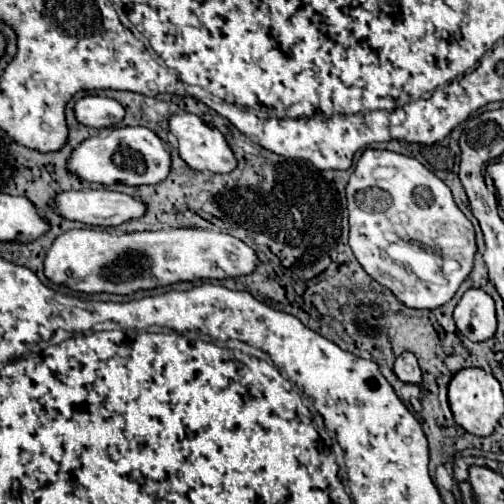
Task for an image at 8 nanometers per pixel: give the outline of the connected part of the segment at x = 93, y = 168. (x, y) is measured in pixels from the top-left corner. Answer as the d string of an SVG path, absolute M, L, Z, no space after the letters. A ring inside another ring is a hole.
M144 126L112 128L110 134L104 138L90 136L86 140L82 140L70 154L70 158L66 162L66 170L70 174L78 176L80 180L96 182L96 184L104 184L104 186L110 186L116 182L122 182L128 186L158 184L170 172L170 154L164 148L164 144L160 142L160 138Z

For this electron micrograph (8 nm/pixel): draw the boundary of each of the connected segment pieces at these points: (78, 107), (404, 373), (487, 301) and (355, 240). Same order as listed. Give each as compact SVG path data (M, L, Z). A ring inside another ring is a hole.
M84 96L74 104L74 116L84 126L110 128L124 118L124 108L112 98Z
M404 352L402 356L396 358L394 362L394 374L402 380L402 382L412 382L412 384L418 384L422 380L422 372L414 354L410 352Z
M470 288L460 298L454 310L458 330L472 342L484 342L496 332L494 300L480 288Z
M364 150L348 186L348 222L350 248L364 272L386 286L404 306L416 310L434 310L446 304L472 270L476 240L472 222L456 206L450 188L418 160L388 152ZM398 240L414 242L442 256L442 274L420 276L412 272L412 264L396 260L392 244Z

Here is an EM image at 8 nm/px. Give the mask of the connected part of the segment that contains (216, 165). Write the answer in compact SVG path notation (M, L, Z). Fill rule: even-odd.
M190 112L174 114L174 116L170 116L168 128L178 140L180 158L190 168L194 168L194 170L210 170L210 172L220 172L220 174L232 172L236 168L236 158L234 158L228 142L224 140L224 136L220 134L220 130L214 128L214 126L208 126L200 116L190 114Z

